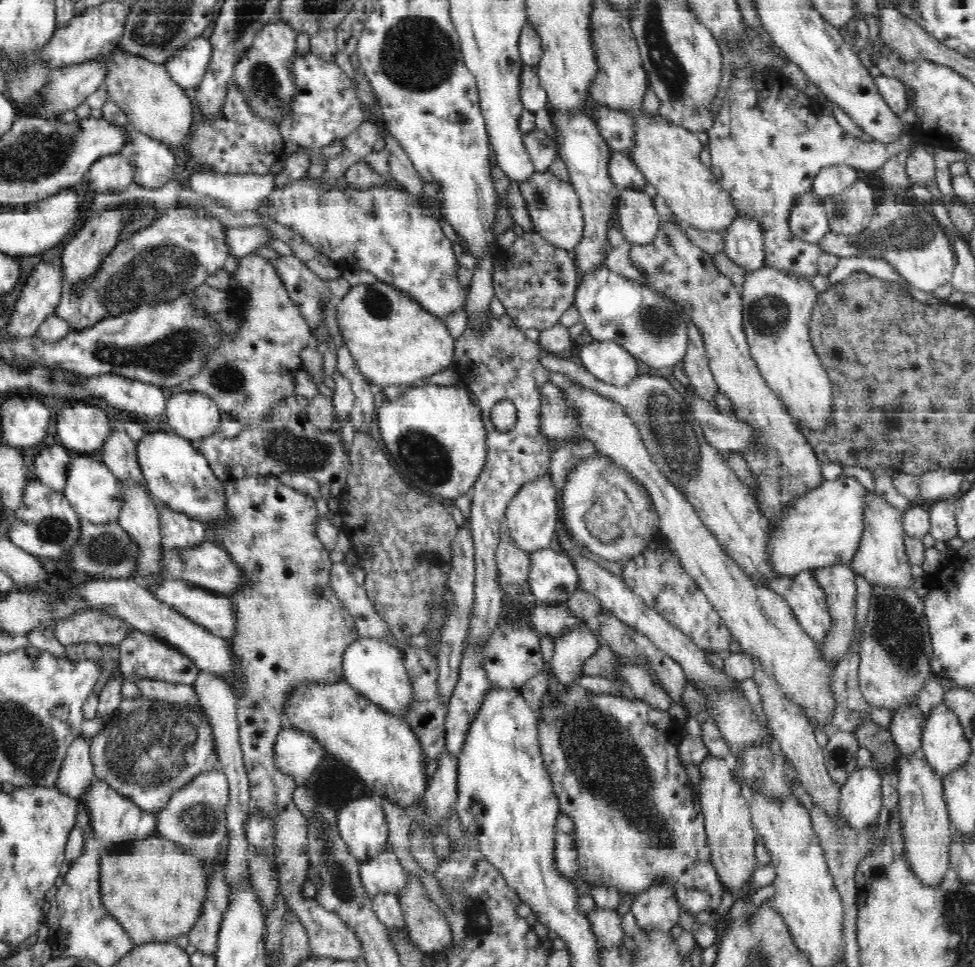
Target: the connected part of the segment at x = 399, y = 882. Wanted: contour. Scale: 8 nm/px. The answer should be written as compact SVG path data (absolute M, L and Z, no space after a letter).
M382 852L377 858L360 866L362 886L373 902L374 898L382 892L397 893L407 885L411 876L396 858L386 852Z

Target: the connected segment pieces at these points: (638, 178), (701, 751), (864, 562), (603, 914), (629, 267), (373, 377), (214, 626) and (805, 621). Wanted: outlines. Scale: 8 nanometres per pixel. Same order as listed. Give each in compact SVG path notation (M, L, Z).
M613 151L607 171L610 172L610 179L616 188L643 190L646 186L647 181L627 153Z
M689 716L687 722L681 727L683 739L678 747L679 759L683 766L699 766L702 761L710 756L701 739L701 724L697 716Z
M867 490L863 498L863 526L858 552L855 552L850 562L854 573L864 577L872 586L912 588L914 579L904 544L906 534L903 530L903 512L877 493Z
M595 907L592 912L586 915L590 921L591 932L601 947L606 949L624 947L622 942L624 931L620 927L620 915L616 910Z
M608 221L608 240L613 248L604 260L604 266L628 280L650 286L650 282L634 267L634 263L630 259L629 250L633 245L625 240L619 227L614 228L612 221Z
M378 281L374 284L361 283L350 287L346 296L335 304L340 334L366 383L376 384L382 390L390 386L410 388L416 380L424 380L453 366L455 342L446 324L390 284Z
M165 580L162 584L147 584L146 591L159 601L159 603L166 604L172 611L175 611L182 617L210 631L212 635L218 636L220 639L227 640L235 631L235 612L232 611L231 600L228 596L214 594L205 589L192 587L178 580Z
M802 574L794 579L775 577L775 580L763 579L764 586L780 594L797 617L798 623L814 640L822 641L830 630L832 620L827 606L825 591L810 574Z

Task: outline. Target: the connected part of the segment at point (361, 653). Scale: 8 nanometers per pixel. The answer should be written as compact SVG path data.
M358 638L343 654L343 673L346 682L386 712L404 719L413 693L400 650L386 641Z

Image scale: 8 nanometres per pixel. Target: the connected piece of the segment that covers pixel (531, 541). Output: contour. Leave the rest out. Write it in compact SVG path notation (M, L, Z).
M549 474L539 476L519 488L509 502L504 525L518 549L529 554L550 547L550 542L561 528L558 488Z

